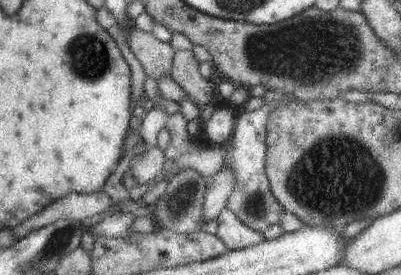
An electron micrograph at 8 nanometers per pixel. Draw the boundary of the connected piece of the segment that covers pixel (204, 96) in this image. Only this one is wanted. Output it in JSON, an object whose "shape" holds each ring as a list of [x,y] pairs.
{"shape":[[[190,48],[175,49],[168,74],[185,91],[188,99],[201,110],[205,103],[210,103],[214,89],[211,88],[211,83],[199,74],[197,66]]]}

